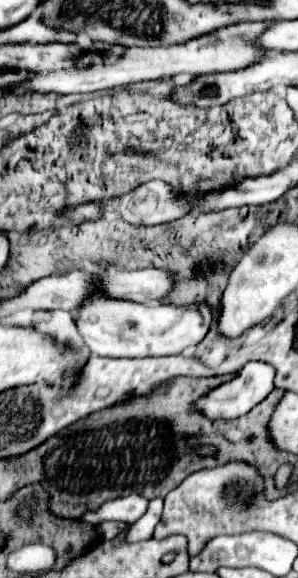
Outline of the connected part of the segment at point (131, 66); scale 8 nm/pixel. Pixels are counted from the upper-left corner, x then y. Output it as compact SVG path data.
M240 21L226 27L220 27L208 35L194 37L186 43L168 45L168 47L144 47L132 49L128 59L120 59L120 63L102 63L88 69L60 69L52 73L40 73L40 79L32 79L32 83L24 83L18 87L18 93L38 91L38 93L94 93L102 89L114 89L118 85L132 85L140 81L154 81L162 77L172 77L178 73L216 73L216 71L238 71L256 63L258 57L264 57L268 49L260 47L258 37L272 25L274 21Z

